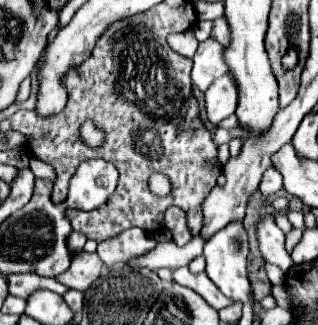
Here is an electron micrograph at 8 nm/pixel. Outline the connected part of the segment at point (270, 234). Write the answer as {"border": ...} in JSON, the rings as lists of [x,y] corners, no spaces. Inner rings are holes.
{"border":[[[263,214],[259,218],[257,240],[259,240],[259,252],[267,262],[277,264],[283,272],[287,272],[293,266],[291,256],[285,250],[285,234],[281,228],[275,226],[273,214]]]}

